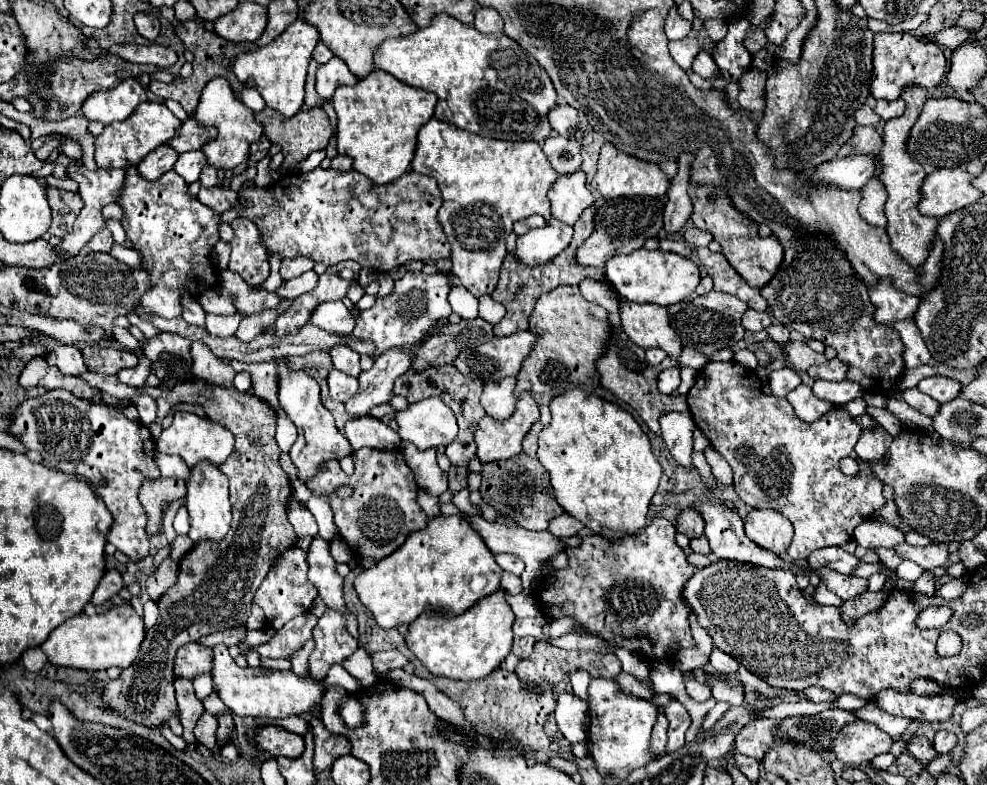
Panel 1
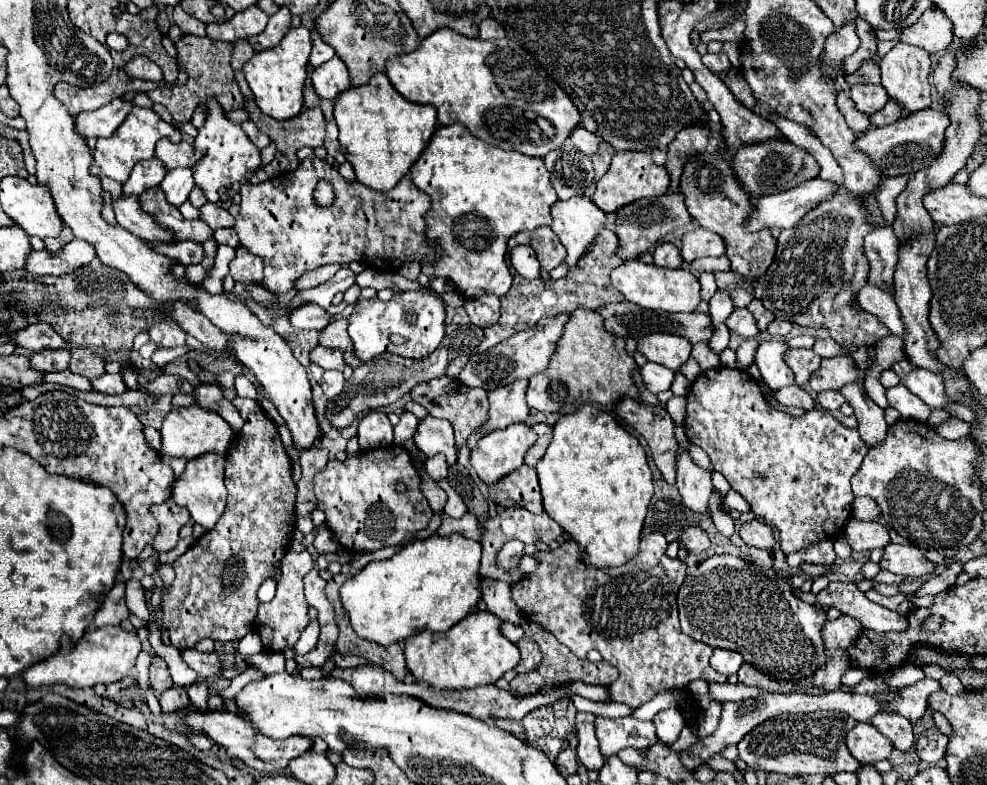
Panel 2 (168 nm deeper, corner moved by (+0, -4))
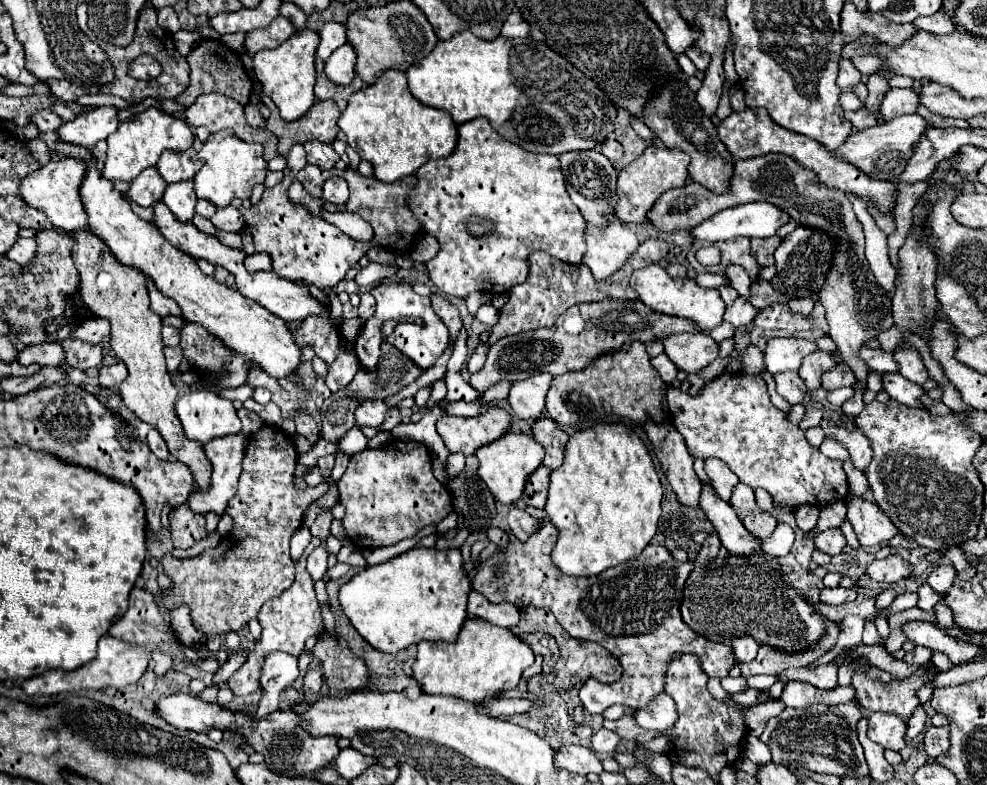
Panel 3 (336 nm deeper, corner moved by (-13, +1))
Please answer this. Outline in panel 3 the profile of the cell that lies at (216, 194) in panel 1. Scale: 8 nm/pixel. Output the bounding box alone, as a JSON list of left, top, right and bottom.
[211,206,245,232]

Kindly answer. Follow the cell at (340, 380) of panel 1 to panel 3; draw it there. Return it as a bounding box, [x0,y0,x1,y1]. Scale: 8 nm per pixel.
[325,352,359,392]

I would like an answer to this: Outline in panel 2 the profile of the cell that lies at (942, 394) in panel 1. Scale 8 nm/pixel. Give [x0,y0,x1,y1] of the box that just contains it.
[900,369,948,409]

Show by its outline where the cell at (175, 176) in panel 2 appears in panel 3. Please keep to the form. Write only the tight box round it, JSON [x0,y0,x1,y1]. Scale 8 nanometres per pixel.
[163,180,197,222]

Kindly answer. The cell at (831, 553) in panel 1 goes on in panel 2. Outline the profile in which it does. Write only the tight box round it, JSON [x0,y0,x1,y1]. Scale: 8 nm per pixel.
[788,541,836,567]

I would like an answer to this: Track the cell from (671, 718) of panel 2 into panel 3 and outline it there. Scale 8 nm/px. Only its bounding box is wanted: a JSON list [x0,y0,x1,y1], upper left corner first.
[635,694,677,732]

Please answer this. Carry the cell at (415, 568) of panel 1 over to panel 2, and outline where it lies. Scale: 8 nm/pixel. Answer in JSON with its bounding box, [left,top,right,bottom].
[340,533,484,645]

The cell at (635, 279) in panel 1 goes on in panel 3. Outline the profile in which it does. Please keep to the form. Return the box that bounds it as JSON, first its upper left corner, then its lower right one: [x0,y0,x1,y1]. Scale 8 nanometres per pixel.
[631,264,725,332]

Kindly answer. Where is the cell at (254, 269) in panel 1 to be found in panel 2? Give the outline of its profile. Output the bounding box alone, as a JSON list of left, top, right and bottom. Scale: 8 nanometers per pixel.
[230,245,262,283]

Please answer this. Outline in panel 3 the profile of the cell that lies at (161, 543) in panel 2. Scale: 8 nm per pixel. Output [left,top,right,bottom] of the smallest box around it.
[169,504,207,550]

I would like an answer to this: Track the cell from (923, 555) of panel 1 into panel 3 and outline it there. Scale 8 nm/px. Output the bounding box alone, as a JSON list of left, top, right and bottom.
[865,554,911,582]

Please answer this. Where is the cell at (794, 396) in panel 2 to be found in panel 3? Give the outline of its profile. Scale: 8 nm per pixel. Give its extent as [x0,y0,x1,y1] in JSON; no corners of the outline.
[773,372,805,404]

